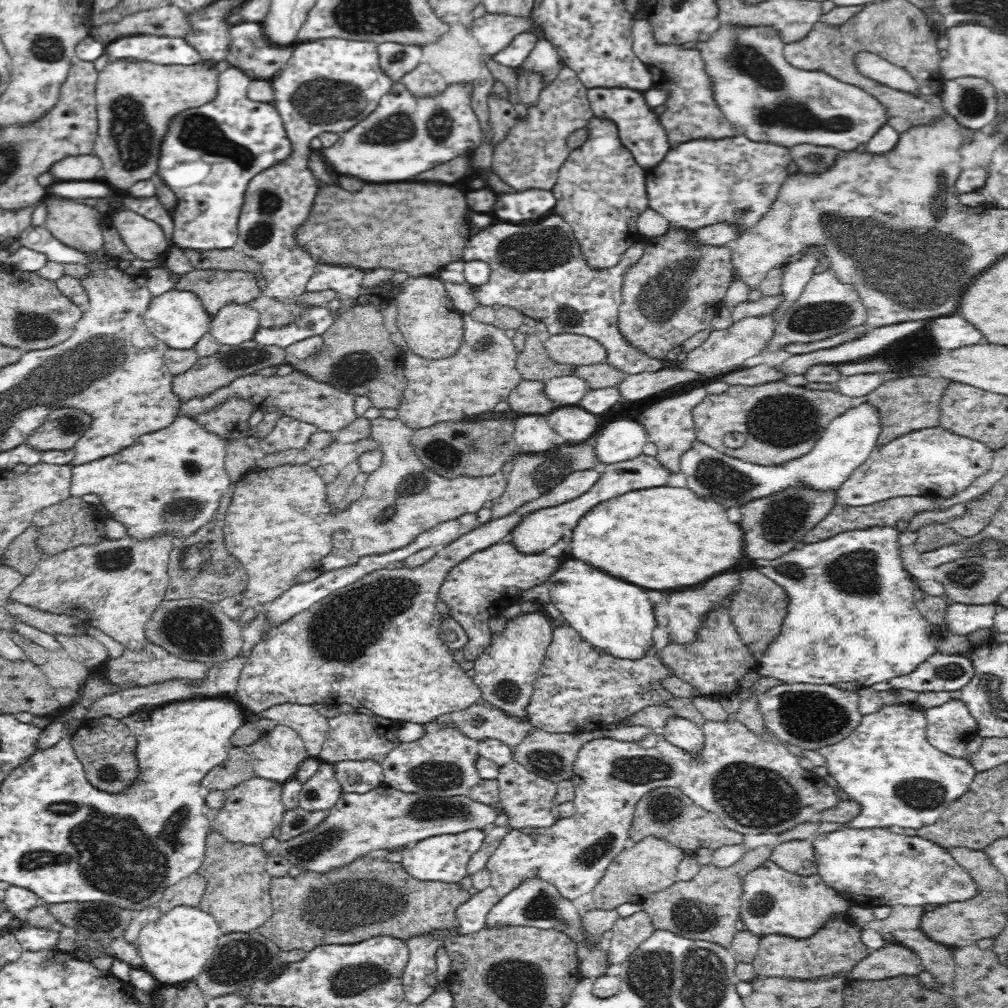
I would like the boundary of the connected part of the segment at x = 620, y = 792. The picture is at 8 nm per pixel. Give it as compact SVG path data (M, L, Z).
M735 718L726 724L707 721L702 730L705 732L705 742L700 753L688 753L674 746L657 730L650 732L646 738L632 742L604 737L586 742L573 765L575 813L568 818L559 819L550 827L513 829L501 840L485 866L490 871L490 886L473 894L455 910L458 928L432 930L408 938L409 958L402 975L405 1003L419 1005L435 991L438 985L437 970L434 967L437 950L444 947L444 943L452 935L467 935L482 930L490 909L525 880L540 877L555 886L560 891L560 897L571 901L592 892L605 875L612 859L626 848L624 844L629 838L636 805L650 790L660 787L680 789L696 805L716 813L728 829L742 835L786 833L800 824L814 822L815 817L823 810L832 808L840 801L832 787L821 780L821 776L815 776L813 772L802 768L799 758L784 743L764 742Z

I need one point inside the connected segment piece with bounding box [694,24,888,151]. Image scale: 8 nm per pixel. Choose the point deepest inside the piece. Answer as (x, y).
(766, 99)

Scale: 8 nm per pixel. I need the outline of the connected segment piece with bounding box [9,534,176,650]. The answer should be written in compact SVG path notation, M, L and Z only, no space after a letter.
M170 534L158 535L143 541L136 541L128 536L120 540L105 538L99 544L80 545L40 560L22 584L10 593L9 598L54 614L75 616L88 626L100 628L104 634L112 636L126 649L142 650L142 646L147 642L145 636L147 620L164 600L168 588L169 554L175 545L176 542Z

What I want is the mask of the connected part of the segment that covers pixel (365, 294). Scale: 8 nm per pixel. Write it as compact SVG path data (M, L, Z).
M320 262L315 268L307 285L308 291L334 290L338 292L337 296L344 302L344 311L352 306L370 304L370 302L384 309L389 301L394 299L395 295L383 290L384 286L363 287L365 272L362 269L356 269L356 266L339 266L329 264L329 262Z

